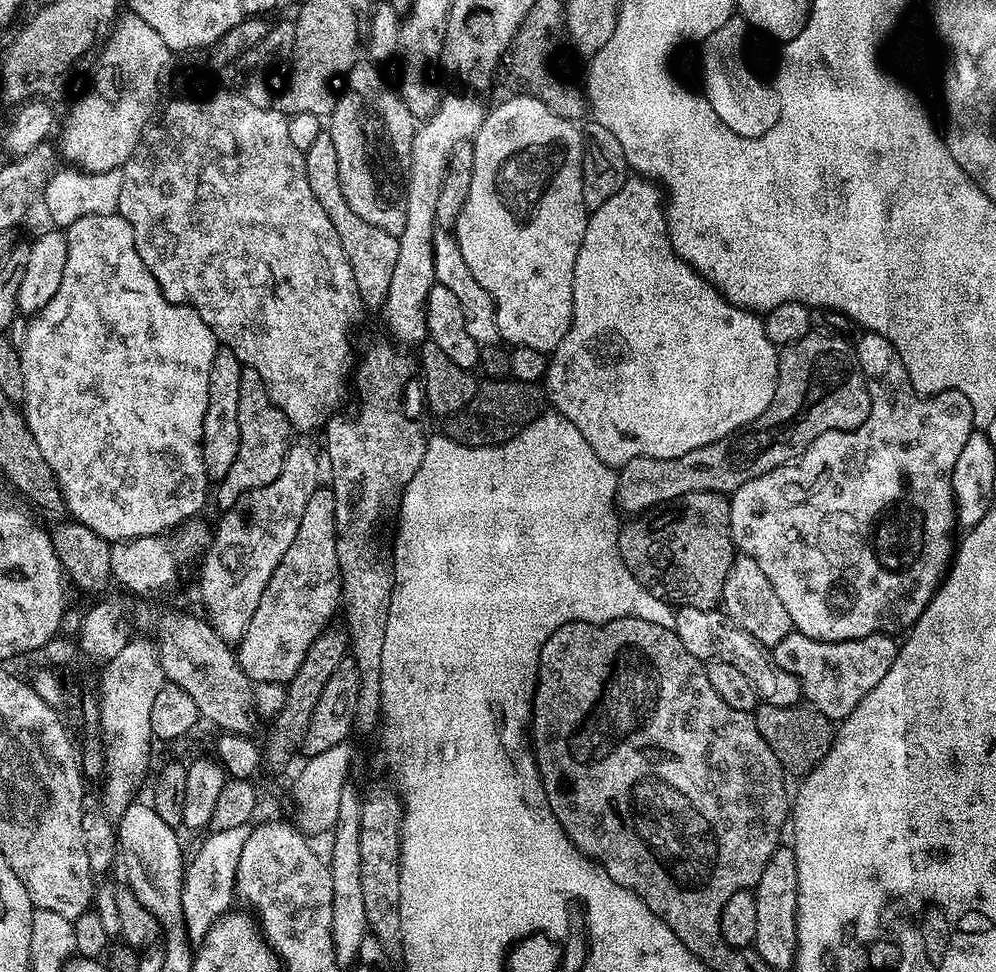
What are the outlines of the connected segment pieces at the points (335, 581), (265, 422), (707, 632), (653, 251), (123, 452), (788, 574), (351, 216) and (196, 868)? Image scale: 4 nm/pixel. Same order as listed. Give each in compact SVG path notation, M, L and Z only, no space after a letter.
M321 486L314 494L310 494L310 502L306 502L306 510L298 522L298 534L294 534L294 542L290 542L290 550L278 562L274 574L270 574L270 582L266 582L266 590L262 590L262 602L258 602L258 610L254 610L254 618L244 631L238 645L240 669L249 680L255 682L274 682L284 684L294 678L298 666L302 666L302 658L306 658L306 650L314 642L318 634L329 627L332 615L337 615L338 605L342 600L340 591L340 567L338 566L338 520L336 524L336 496L331 487Z
M250 366L242 367L242 382L238 382L238 434L240 445L234 466L226 470L214 488L214 504L216 500L220 510L235 509L248 493L274 482L274 478L282 474L282 462L293 439L291 436L294 436L286 414L274 406L266 382L262 382L262 374Z
M677 607L674 630L682 646L686 646L686 650L690 650L694 658L705 662L721 660L730 662L730 666L738 666L738 670L742 670L742 674L746 674L750 682L754 682L754 690L763 703L774 706L797 706L801 703L802 693L798 678L794 678L794 674L786 674L782 666L773 662L771 651L754 638L750 638L750 634L746 634L746 630L729 620L723 611Z
M639 174L629 175L628 181L610 198L602 202L602 206L591 209L586 226L586 234L582 238L582 246L574 262L574 302L572 303L572 321L562 338L560 345L550 354L552 360L548 364L548 373L544 376L543 387L548 400L555 411L560 412L567 420L578 426L582 438L595 444L597 452L604 456L605 462L629 461L630 458L674 458L682 454L690 454L690 450L698 450L710 442L718 442L718 438L726 438L739 428L744 428L754 418L758 418L770 406L774 398L774 390L778 382L778 362L780 352L777 345L766 338L764 321L757 313L732 304L708 280L703 280L672 249L668 237L668 218L666 204L662 199L662 188L655 180L647 179Z
M118 214L107 216L83 216L66 230L66 270L62 270L62 282L54 298L46 302L42 311L35 313L24 332L24 346L19 349L22 375L25 378L25 396L22 403L24 419L28 422L42 458L50 462L50 470L58 478L64 495L65 509L71 519L85 524L109 542L140 539L143 536L159 536L167 528L175 529L201 515L204 503L210 500L210 481L202 458L204 435L202 426L206 418L206 406L210 398L210 366L214 366L214 354L218 347L216 335L202 322L202 318L188 304L167 301L159 289L154 274L146 268L135 249L132 224Z
M864 332L860 341L855 341L856 361L860 363L860 373L870 394L870 414L862 426L849 432L827 432L818 438L803 452L799 460L784 464L781 468L770 470L758 478L743 484L736 492L731 493L728 513L730 514L730 530L732 543L745 556L752 556L754 562L762 569L762 574L770 578L770 586L774 586L774 594L786 606L786 614L790 614L793 629L806 638L814 638L822 642L842 642L854 638L866 638L875 632L896 634L896 631L907 630L915 624L916 619L930 601L944 579L954 555L952 531L957 531L956 504L952 501L952 471L954 462L958 462L958 453L966 446L966 438L970 438L969 422L974 421L974 414L969 410L967 400L963 396L950 394L936 396L936 400L916 400L912 392L908 392L908 380L904 380L904 368L900 368L900 360L896 360L896 352L892 352L879 337Z
M322 130L314 142L304 152L306 178L310 182L310 190L314 190L314 198L322 202L322 210L334 222L334 230L338 230L338 238L342 238L342 246L348 255L352 269L356 271L356 285L365 309L383 309L388 300L390 278L394 274L394 266L398 266L398 239L392 232L382 230L378 226L370 226L366 218L358 218L354 210L346 202L340 185L338 174L338 150L334 150L334 138L331 131Z
M247 825L211 831L208 834L209 837L197 850L193 860L191 857L189 864L185 867L182 910L188 938L192 943L199 944L203 941L209 933L210 926L231 907L230 902L233 903L235 895L238 861L249 834Z

